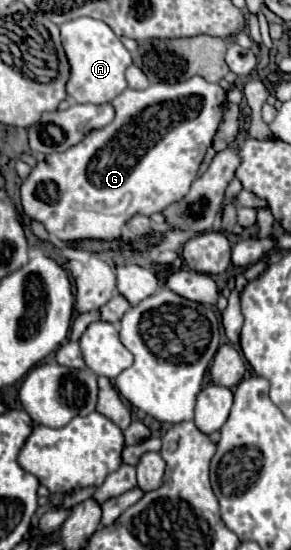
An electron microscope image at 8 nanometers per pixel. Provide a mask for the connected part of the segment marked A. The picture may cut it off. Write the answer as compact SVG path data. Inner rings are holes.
M79 17L79 19L67 21L61 25L61 41L63 41L63 49L69 59L69 67L71 67L69 79L65 85L71 101L75 101L75 103L107 103L127 89L125 71L133 65L131 53L125 49L125 45L119 41L119 37L111 31L109 25L105 25L103 21L93 19L93 17Z

